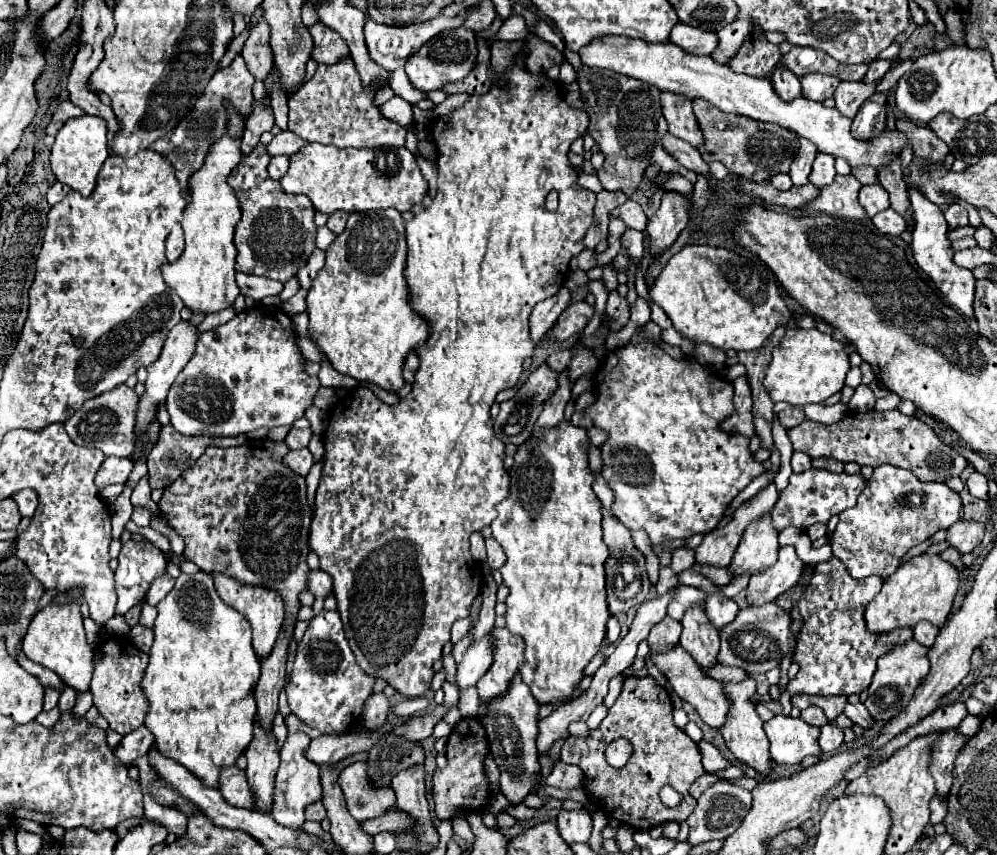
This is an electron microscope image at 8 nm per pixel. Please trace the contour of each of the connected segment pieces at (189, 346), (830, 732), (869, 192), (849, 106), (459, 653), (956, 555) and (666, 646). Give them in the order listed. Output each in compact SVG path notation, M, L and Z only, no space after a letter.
M178 322L170 332L168 332L168 338L164 342L164 348L158 356L156 362L152 362L152 366L148 366L148 378L144 382L146 390L144 394L140 396L140 402L138 402L138 412L136 412L136 434L140 434L140 430L144 430L144 426L148 426L148 422L152 422L152 410L158 408L158 404L164 402L164 398L168 396L168 390L172 386L172 382L176 380L178 372L184 368L184 364L190 360L190 356L194 354L194 346L196 346L196 340L198 340L198 330L196 326L190 326L188 322Z
M826 724L826 726L820 728L820 732L822 734L820 734L818 742L820 742L820 748L824 750L824 754L832 754L832 752L836 752L844 744L842 728L838 728L834 724Z
M880 184L862 186L862 188L860 188L860 204L862 204L862 208L866 210L868 218L872 218L874 214L882 212L884 208L890 208L888 192L886 192Z
M840 82L840 86L834 92L836 110L848 118L854 118L864 100L868 100L874 94L876 84L864 84L864 82Z
M470 628L470 632L468 632L460 642L456 642L456 644L454 644L452 656L454 656L456 664L460 664L460 660L462 660L462 656L464 656L464 652L468 650L468 646L470 646L470 638L472 638L472 628Z
M948 548L948 550L944 550L942 554L940 554L946 562L950 562L950 564L954 564L960 572L964 572L968 566L962 562L962 554L956 550L956 548Z
M664 618L662 622L658 622L650 634L648 634L648 646L650 646L650 654L662 654L672 650L678 644L682 626L680 622L672 620L672 618Z

